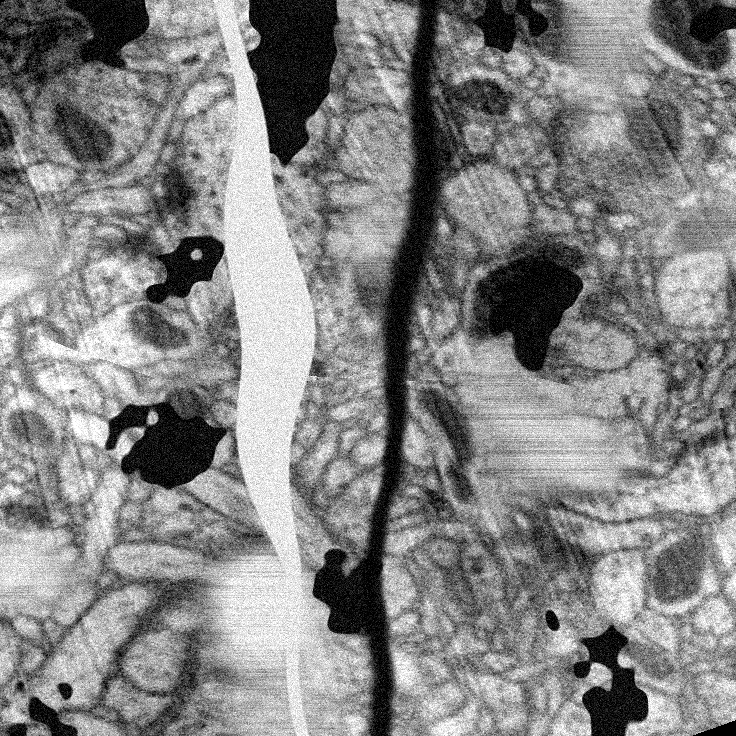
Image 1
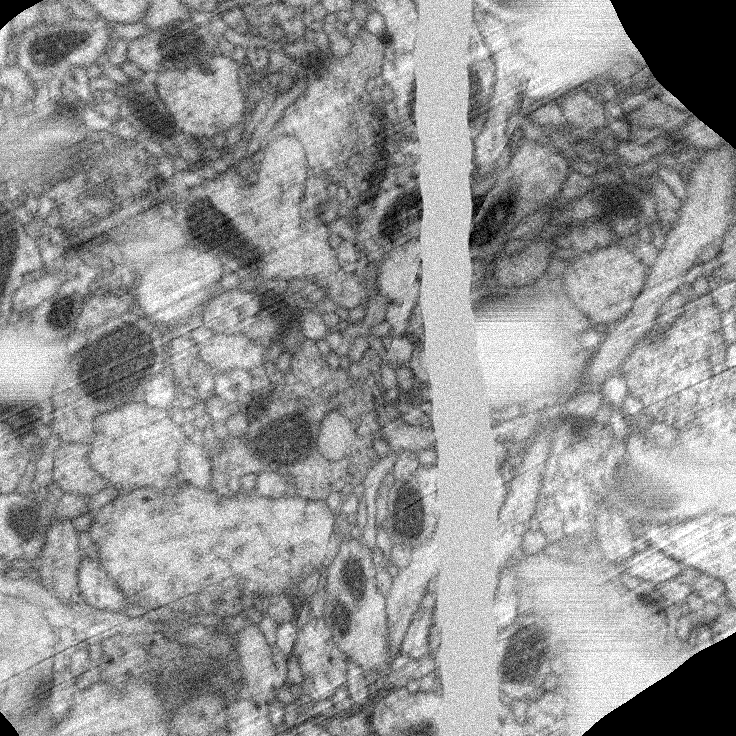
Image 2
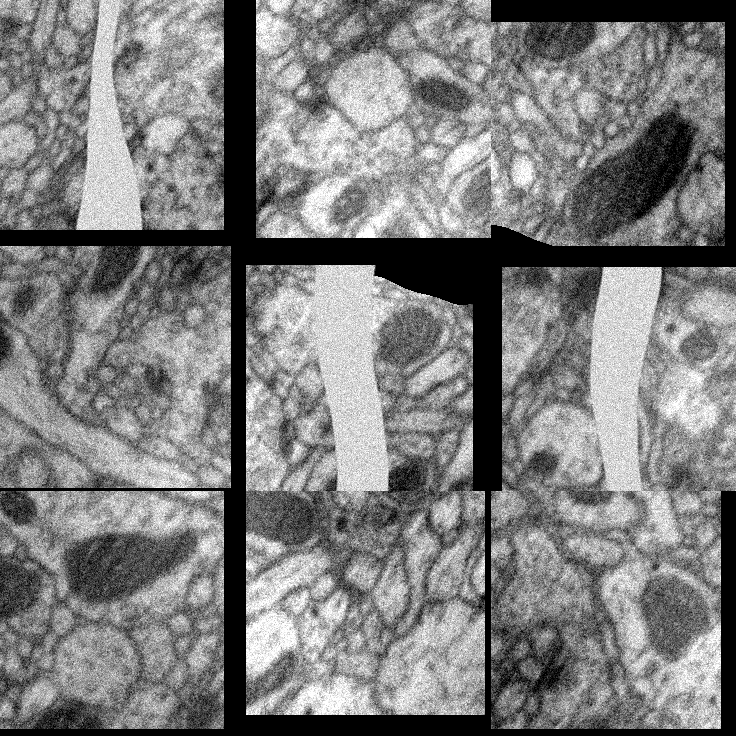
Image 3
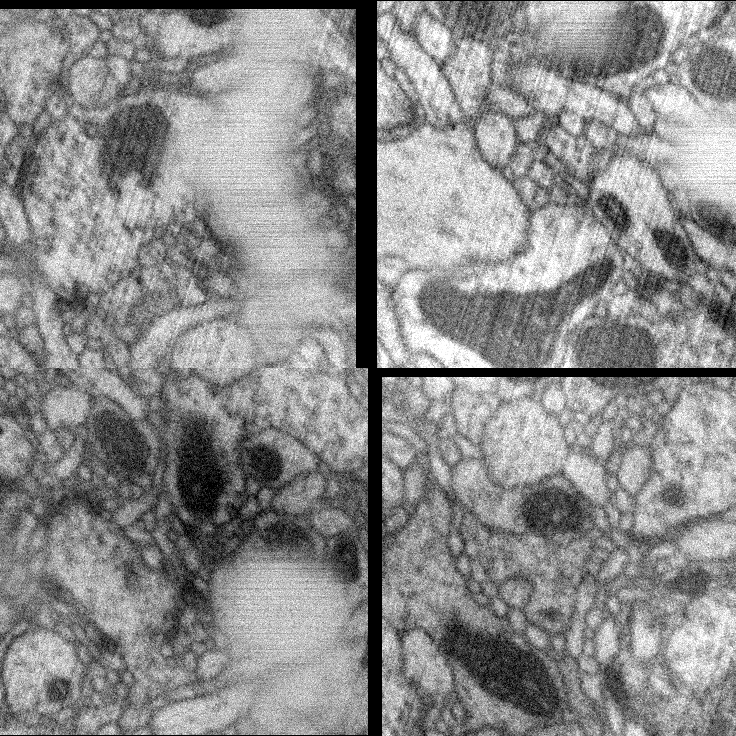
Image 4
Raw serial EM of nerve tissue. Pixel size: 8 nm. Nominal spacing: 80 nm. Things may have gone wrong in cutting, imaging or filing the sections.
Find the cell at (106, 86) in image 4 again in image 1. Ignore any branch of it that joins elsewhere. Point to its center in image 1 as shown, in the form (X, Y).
(145, 560)

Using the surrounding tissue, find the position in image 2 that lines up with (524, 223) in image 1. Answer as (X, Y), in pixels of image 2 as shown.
(179, 258)

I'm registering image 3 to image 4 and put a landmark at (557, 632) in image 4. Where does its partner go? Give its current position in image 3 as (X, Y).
(564, 154)

